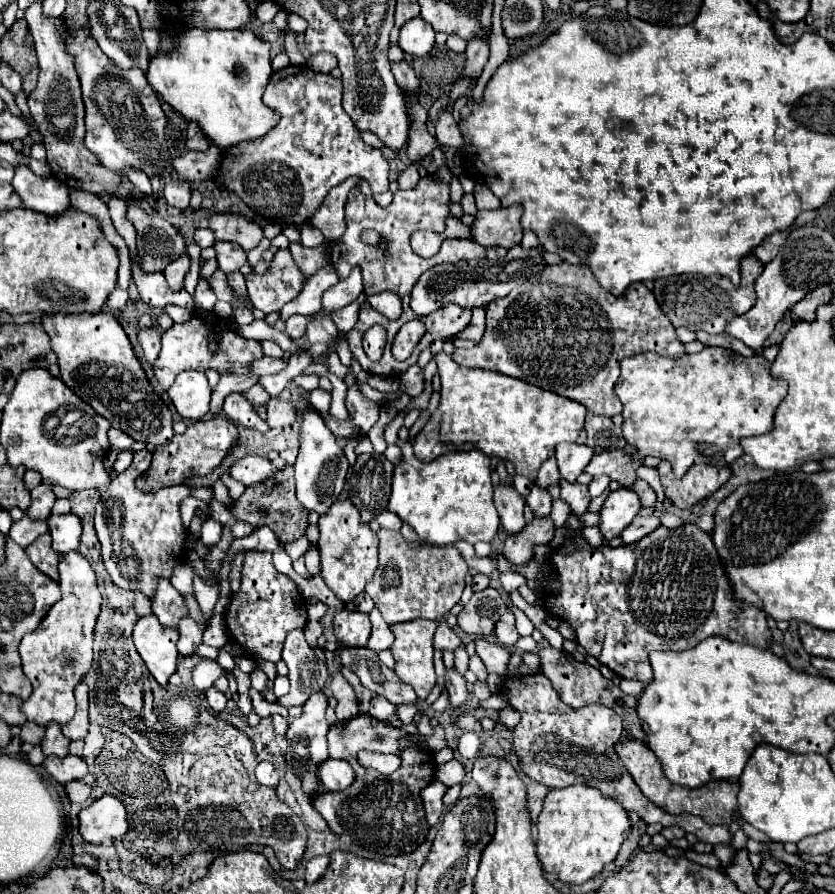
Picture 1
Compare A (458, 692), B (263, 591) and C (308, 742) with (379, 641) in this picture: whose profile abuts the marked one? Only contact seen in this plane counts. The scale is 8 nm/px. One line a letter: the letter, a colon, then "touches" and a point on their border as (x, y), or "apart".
A: apart
B: apart
C: apart

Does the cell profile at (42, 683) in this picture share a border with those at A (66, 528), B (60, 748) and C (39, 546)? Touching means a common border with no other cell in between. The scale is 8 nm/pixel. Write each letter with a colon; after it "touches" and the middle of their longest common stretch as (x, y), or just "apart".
A: touches (68, 551)
B: touches (54, 721)
C: touches (58, 567)

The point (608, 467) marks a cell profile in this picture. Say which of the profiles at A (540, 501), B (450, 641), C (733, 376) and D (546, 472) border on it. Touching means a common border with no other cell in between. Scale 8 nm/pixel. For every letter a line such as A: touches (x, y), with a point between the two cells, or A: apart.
A: apart
B: apart
C: touches (634, 452)
D: apart

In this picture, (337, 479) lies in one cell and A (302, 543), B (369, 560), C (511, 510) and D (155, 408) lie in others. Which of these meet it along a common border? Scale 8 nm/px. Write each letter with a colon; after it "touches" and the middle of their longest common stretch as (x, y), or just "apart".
A: apart
B: touches (328, 507)
C: apart
D: apart

